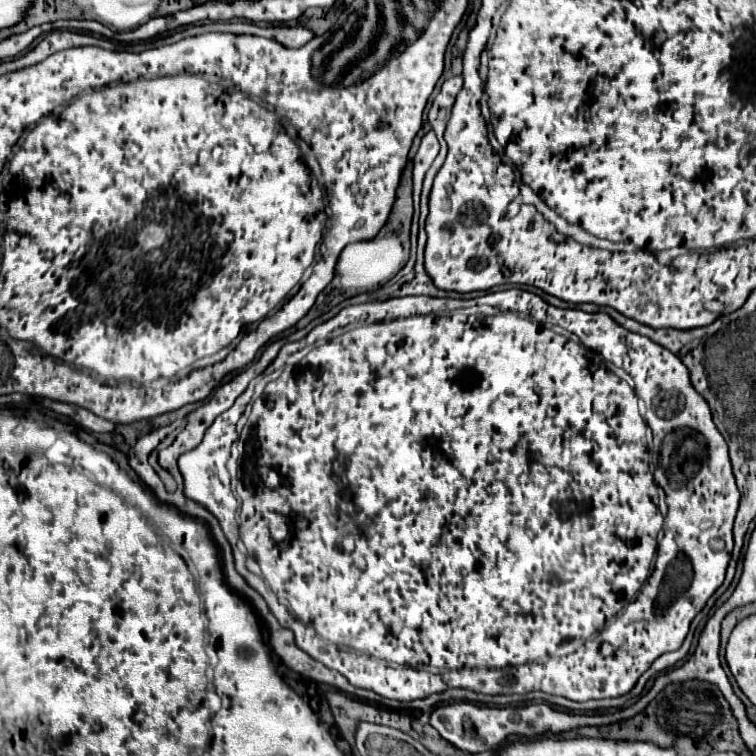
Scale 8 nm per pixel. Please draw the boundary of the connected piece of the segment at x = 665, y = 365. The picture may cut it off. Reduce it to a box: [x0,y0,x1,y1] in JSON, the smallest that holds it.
[178,290,740,702]

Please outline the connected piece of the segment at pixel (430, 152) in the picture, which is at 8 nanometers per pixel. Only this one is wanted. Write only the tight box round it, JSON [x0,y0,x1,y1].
[414,130,438,194]

